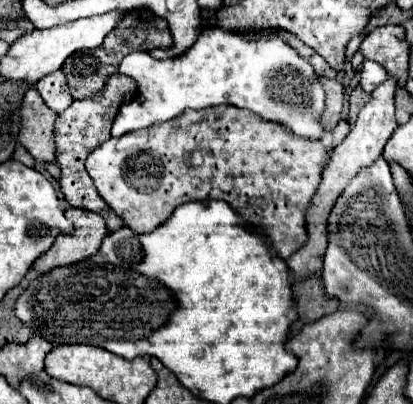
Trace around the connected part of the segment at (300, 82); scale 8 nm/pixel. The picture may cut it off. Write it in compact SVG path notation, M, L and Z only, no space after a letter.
M220 27L204 29L196 43L174 59L156 61L144 51L134 51L122 59L118 71L136 79L138 93L128 105L120 107L112 125L112 137L146 129L156 121L174 119L184 109L206 109L224 103L250 109L266 121L284 123L296 135L308 139L320 139L324 133L318 123L324 111L320 79L312 65L298 57L280 37L250 41Z

